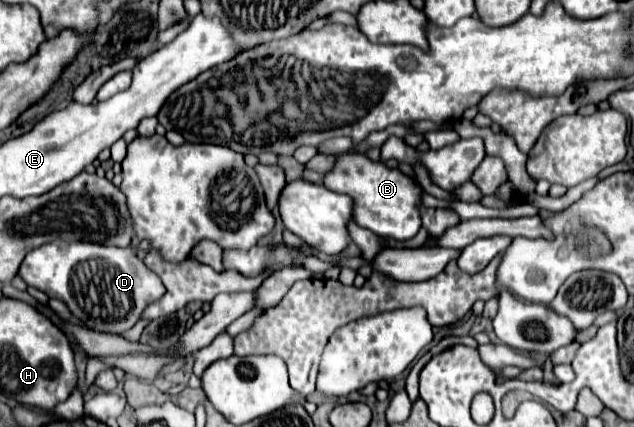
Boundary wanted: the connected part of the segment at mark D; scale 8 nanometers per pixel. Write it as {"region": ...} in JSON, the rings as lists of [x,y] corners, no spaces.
{"region":[[[53,241],[33,249],[23,259],[17,275],[49,297],[61,299],[75,317],[101,333],[123,333],[131,329],[141,311],[163,295],[163,283],[143,265],[131,247],[105,247],[87,241]]]}

